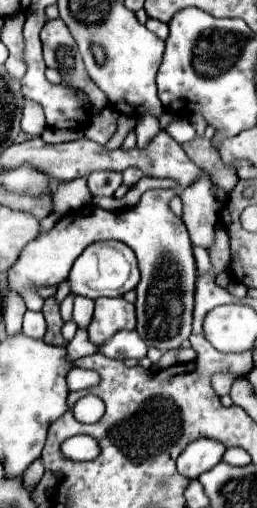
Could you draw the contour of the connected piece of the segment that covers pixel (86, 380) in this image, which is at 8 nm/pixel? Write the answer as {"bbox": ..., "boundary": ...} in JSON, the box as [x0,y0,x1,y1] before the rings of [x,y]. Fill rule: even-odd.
{"bbox":[66,369,98,391],"boundary":[[[72,369],[66,375],[66,385],[70,391],[78,391],[78,389],[86,389],[98,383],[98,375],[94,375],[92,371],[86,369]]]}

